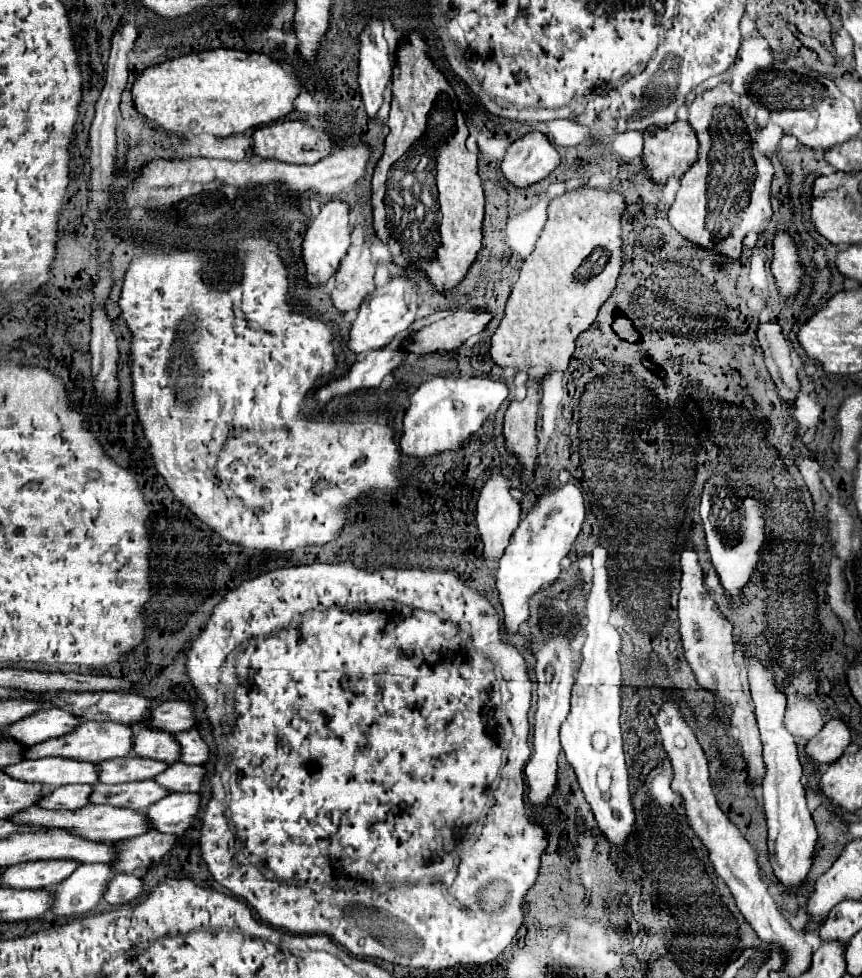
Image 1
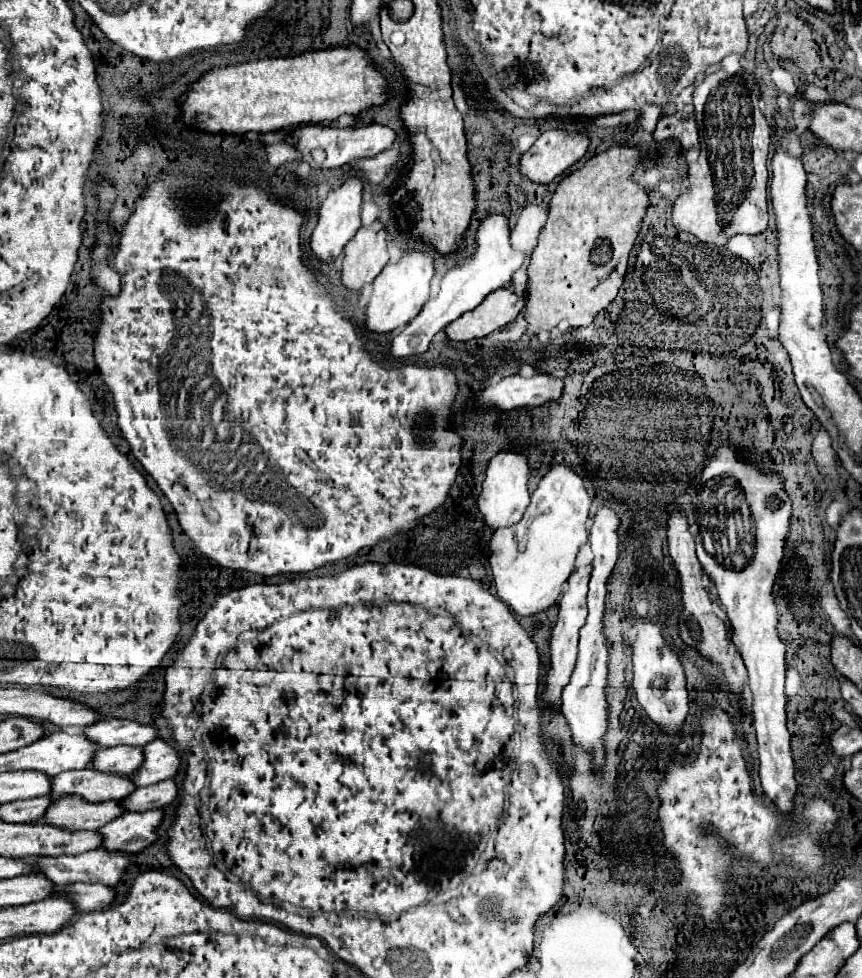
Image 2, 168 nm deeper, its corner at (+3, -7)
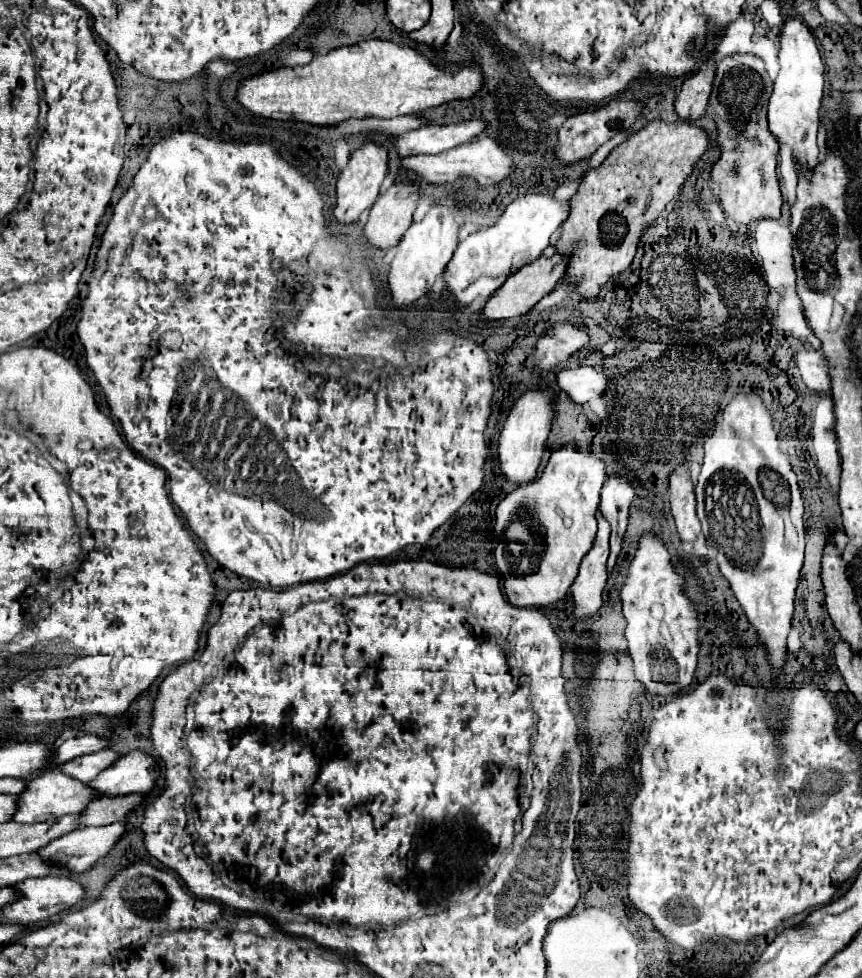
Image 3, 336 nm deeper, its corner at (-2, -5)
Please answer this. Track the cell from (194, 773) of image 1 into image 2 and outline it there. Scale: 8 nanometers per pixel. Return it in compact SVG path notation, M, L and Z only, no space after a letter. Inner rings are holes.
M165 779L163 783L155 783L151 787L139 787L135 789L125 801L123 807L127 811L151 811L151 809L163 809L169 807L179 795L179 787L175 785L175 779Z

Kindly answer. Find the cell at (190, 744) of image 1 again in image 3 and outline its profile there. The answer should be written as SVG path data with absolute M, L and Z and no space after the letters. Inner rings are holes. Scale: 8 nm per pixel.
M132 751L114 761L114 765L104 769L94 781L90 781L90 789L94 789L96 797L148 793L154 787L158 773L160 769L150 755Z

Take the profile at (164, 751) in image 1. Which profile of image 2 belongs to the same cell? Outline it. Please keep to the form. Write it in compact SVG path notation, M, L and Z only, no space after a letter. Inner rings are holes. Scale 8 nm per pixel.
M123 745L111 749L99 749L93 761L93 769L119 775L131 775L131 771L139 769L141 765L143 765L143 749Z

